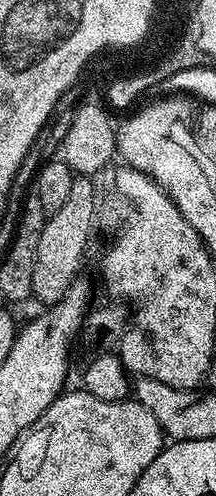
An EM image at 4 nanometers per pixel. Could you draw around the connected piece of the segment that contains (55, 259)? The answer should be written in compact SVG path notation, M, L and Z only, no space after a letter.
M89 176L74 177L71 184L71 193L67 196L63 208L59 212L48 215L43 228L43 236L39 236L39 248L35 252L35 272L31 272L32 295L45 302L46 305L53 305L59 301L66 292L78 281L81 270L81 261L85 258L85 245L93 234L93 209L97 206L97 190L93 187L94 179Z

